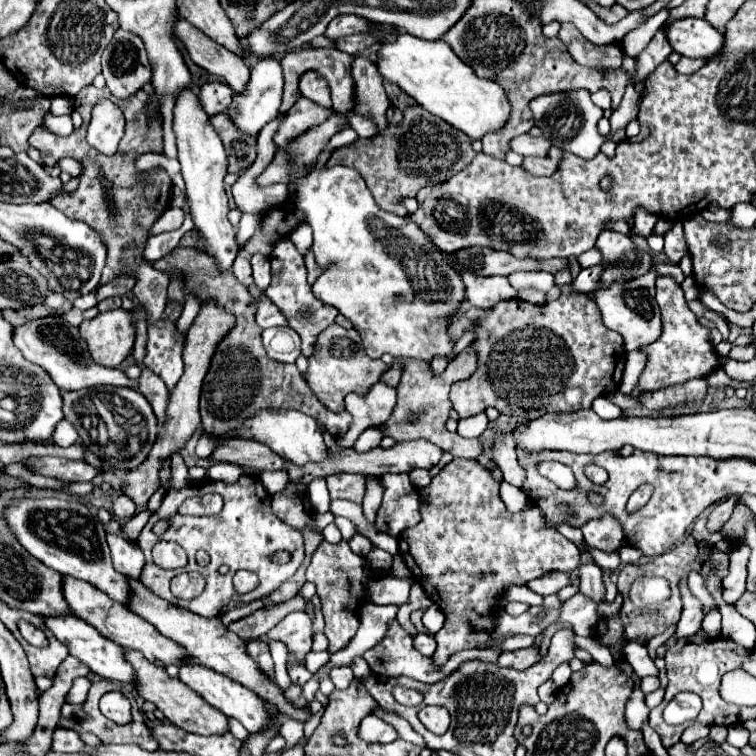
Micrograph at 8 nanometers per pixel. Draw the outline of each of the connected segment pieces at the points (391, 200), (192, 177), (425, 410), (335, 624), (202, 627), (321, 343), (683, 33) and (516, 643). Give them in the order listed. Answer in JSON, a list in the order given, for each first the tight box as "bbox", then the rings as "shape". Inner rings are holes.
[{"bbox":[327,105,475,215],"shape":[[[407,105],[401,123],[389,125],[377,137],[371,139],[359,137],[351,145],[337,149],[327,161],[327,167],[347,165],[357,169],[381,209],[405,215],[407,209],[399,205],[403,199],[415,197],[417,191],[427,185],[445,183],[449,177],[465,169],[473,161],[473,157],[475,151],[471,147],[471,139],[465,133],[453,129],[447,121],[425,111],[421,105]],[[401,141],[403,141],[403,155],[401,155]]]},{"bbox":[173,87,237,269],"shape":[[[187,87],[175,97],[175,109],[173,109],[173,133],[177,139],[177,151],[179,151],[179,163],[183,169],[183,179],[187,187],[187,199],[191,207],[193,223],[199,231],[199,235],[207,243],[207,255],[215,259],[215,263],[221,269],[231,269],[235,257],[237,257],[237,243],[235,243],[235,231],[227,219],[229,207],[227,207],[227,195],[223,177],[227,173],[227,155],[221,143],[221,137],[209,123],[209,115],[205,113],[203,105],[199,103],[199,87]]]},{"bbox":[381,345,483,459],"shape":[[[469,345],[467,349],[463,349],[463,353],[459,353],[457,361],[451,361],[447,365],[447,369],[443,371],[443,375],[435,377],[429,369],[429,365],[421,365],[419,361],[409,361],[409,365],[405,367],[405,373],[401,377],[401,385],[397,387],[397,405],[393,411],[393,417],[381,427],[385,435],[397,439],[397,441],[415,441],[415,439],[427,439],[431,443],[435,443],[437,447],[441,447],[443,451],[449,451],[453,457],[459,459],[477,459],[483,451],[481,441],[479,439],[463,439],[459,435],[453,435],[445,429],[445,421],[449,419],[449,411],[451,411],[451,401],[449,401],[449,389],[455,381],[463,381],[467,377],[471,377],[477,369],[477,349],[475,345]],[[417,409],[421,409],[421,421],[407,421],[409,413],[417,413]]]},{"bbox":[307,541,369,653],"shape":[[[323,541],[313,555],[313,561],[307,569],[307,581],[316,585],[316,594],[321,599],[321,610],[325,620],[324,634],[329,639],[329,653],[337,653],[337,651],[345,649],[349,645],[351,637],[357,633],[357,611],[359,611],[357,599],[361,595],[367,595],[367,591],[365,591],[365,583],[351,587],[349,575],[363,577],[367,573],[369,573],[369,567],[365,563],[365,559],[351,553],[351,549],[347,547],[345,541],[341,541],[337,545]]]},{"bbox":[129,579,311,723],"shape":[[[129,579],[131,583],[131,609],[141,615],[145,621],[149,621],[151,625],[157,627],[157,631],[181,645],[185,645],[185,649],[189,649],[189,653],[205,667],[245,685],[247,689],[255,691],[259,697],[263,697],[267,703],[271,703],[273,707],[279,709],[279,713],[287,715],[289,719],[295,719],[295,721],[301,721],[305,723],[309,717],[311,717],[311,711],[307,707],[297,707],[293,705],[285,695],[283,695],[283,689],[267,675],[261,671],[259,663],[255,663],[249,655],[247,655],[247,649],[245,649],[245,641],[239,639],[235,633],[231,633],[219,617],[201,617],[197,613],[191,613],[189,609],[183,609],[179,607],[177,603],[171,603],[171,601],[165,601],[161,597],[157,597],[153,591],[149,591],[141,581],[133,581]]]},{"bbox":[307,323,387,413],"shape":[[[337,323],[329,325],[317,339],[315,353],[309,359],[309,369],[307,369],[307,383],[317,395],[317,399],[331,411],[341,413],[345,409],[345,395],[349,393],[359,393],[365,395],[381,377],[381,373],[387,369],[387,365],[381,359],[371,359],[363,345],[361,337],[353,329],[343,329]]]},{"bbox":[667,19,725,61],"shape":[[[679,19],[667,29],[667,39],[681,57],[711,61],[725,51],[725,37],[705,19]]]},{"bbox":[501,635,534,651],"shape":[[[517,635],[507,638],[501,645],[502,651],[514,651],[517,649],[527,648],[534,644],[534,637],[529,635]]]}]

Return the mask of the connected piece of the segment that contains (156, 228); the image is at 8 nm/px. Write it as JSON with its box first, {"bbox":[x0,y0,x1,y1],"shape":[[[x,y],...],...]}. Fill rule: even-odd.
{"bbox":[149,207,185,235],"shape":[[[169,207],[165,213],[156,220],[151,229],[149,229],[149,235],[157,235],[163,233],[163,231],[175,231],[181,227],[181,223],[184,222],[185,212],[178,207]]]}

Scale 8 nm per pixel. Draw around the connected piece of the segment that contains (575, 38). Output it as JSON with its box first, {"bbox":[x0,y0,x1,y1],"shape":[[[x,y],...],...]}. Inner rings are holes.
{"bbox":[559,25,623,69],"shape":[[[561,25],[559,37],[567,45],[567,51],[571,53],[571,57],[585,67],[595,67],[595,69],[621,67],[623,53],[613,43],[605,45],[605,47],[595,47],[593,43],[585,41],[585,37],[581,37],[581,33],[575,29],[575,25]]]}

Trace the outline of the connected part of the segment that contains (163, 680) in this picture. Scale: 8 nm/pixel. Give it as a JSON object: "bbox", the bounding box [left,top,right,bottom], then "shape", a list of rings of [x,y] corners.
{"bbox":[127,651,229,735],"shape":[[[127,651],[129,663],[133,665],[135,673],[137,673],[137,691],[145,701],[151,701],[157,705],[157,709],[161,709],[165,713],[165,717],[189,731],[189,733],[197,733],[197,735],[225,735],[229,731],[229,721],[227,715],[223,715],[219,709],[215,709],[213,705],[209,705],[201,695],[197,695],[191,687],[187,687],[181,679],[173,679],[167,675],[167,671],[163,667],[153,665],[151,661],[147,661],[141,653],[137,651]]]}

